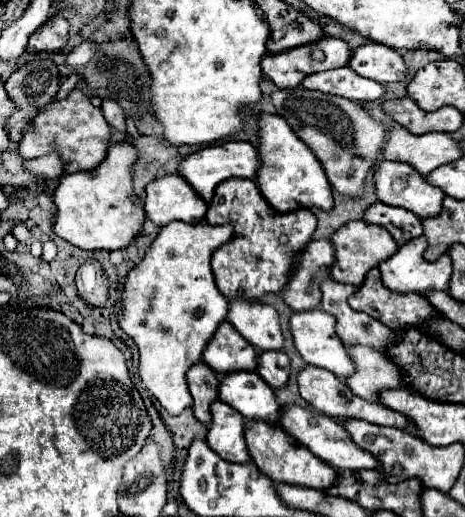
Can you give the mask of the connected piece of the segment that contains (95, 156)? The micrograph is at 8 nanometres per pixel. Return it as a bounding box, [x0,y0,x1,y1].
[19,90,111,174]

